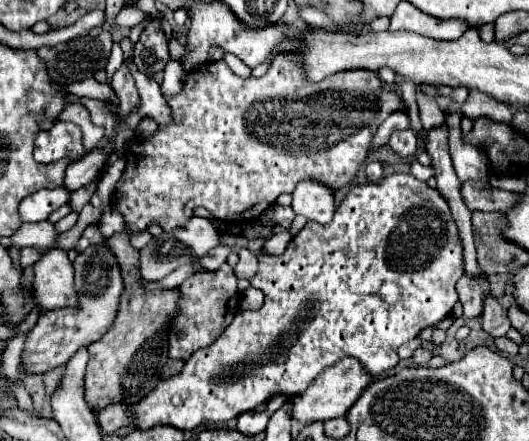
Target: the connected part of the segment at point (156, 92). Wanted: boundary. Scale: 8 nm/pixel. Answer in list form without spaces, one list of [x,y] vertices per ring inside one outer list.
[[[130,57],[128,61],[124,61],[124,67],[128,67],[130,75],[134,77],[136,81],[136,87],[138,87],[138,93],[140,93],[140,99],[142,99],[142,105],[140,109],[136,111],[136,119],[140,119],[140,111],[148,117],[152,117],[158,127],[170,127],[172,123],[172,109],[168,107],[162,91],[160,91],[160,85],[146,77],[142,71],[138,71],[136,63],[134,63],[134,57]]]

